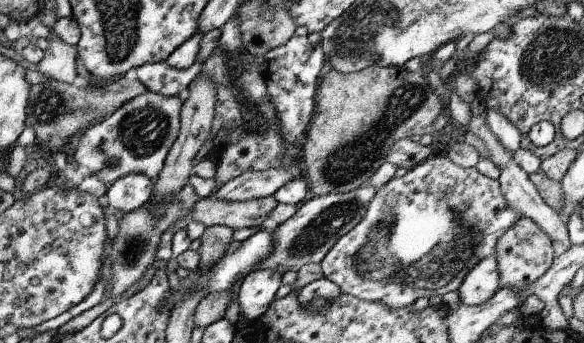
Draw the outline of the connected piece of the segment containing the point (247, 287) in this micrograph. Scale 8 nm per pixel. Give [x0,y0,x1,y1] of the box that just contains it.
[238,270,282,323]

